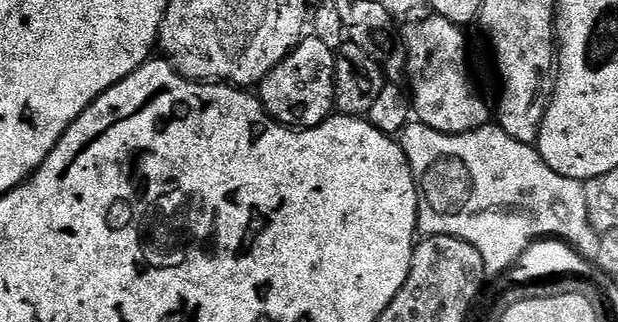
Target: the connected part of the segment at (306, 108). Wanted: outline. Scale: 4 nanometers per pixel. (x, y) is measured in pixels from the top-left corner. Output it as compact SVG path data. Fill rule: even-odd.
M307 35L262 80L262 107L279 124L289 124L292 128L314 128L317 124L322 124L335 111L335 65L335 49L326 46L316 35Z

